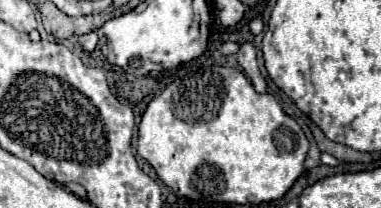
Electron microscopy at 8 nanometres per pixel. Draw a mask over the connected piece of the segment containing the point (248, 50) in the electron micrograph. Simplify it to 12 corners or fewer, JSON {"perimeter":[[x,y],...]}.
{"perimeter":[[243,43],[237,61],[257,93],[267,83],[257,67],[255,47]]}

